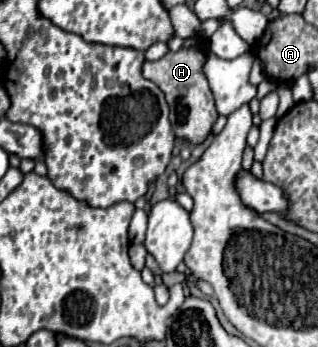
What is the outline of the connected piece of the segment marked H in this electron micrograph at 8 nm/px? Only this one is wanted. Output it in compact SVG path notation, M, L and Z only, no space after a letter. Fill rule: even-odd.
M195 44L191 48L181 48L179 52L167 52L157 62L143 62L143 76L151 82L157 82L161 92L165 94L165 100L169 104L169 120L173 126L175 136L189 140L191 144L201 144L217 120L215 110L215 98L209 90L207 78L203 74L205 66L205 46Z

